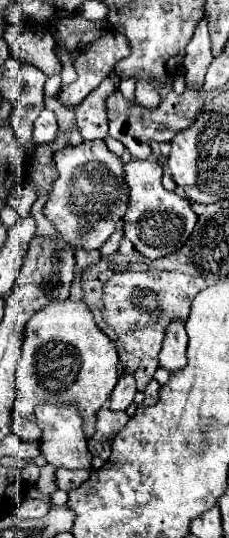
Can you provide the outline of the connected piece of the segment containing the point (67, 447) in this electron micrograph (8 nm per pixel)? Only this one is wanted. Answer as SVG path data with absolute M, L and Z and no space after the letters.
M37 405L35 409L35 421L43 431L41 437L41 455L47 459L47 463L55 467L65 467L65 469L83 469L91 467L93 455L87 449L87 439L83 433L83 417L77 409L77 405Z

